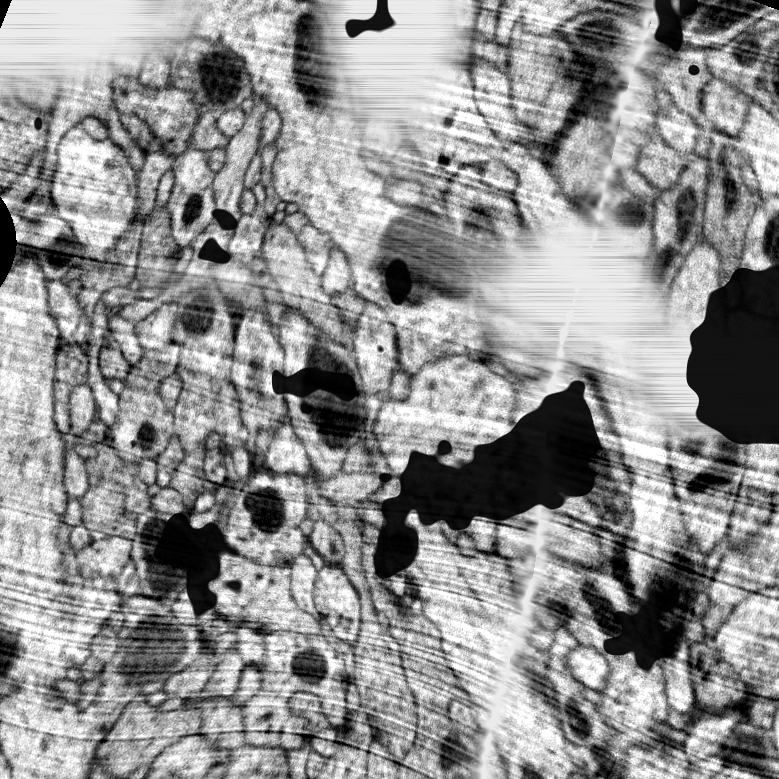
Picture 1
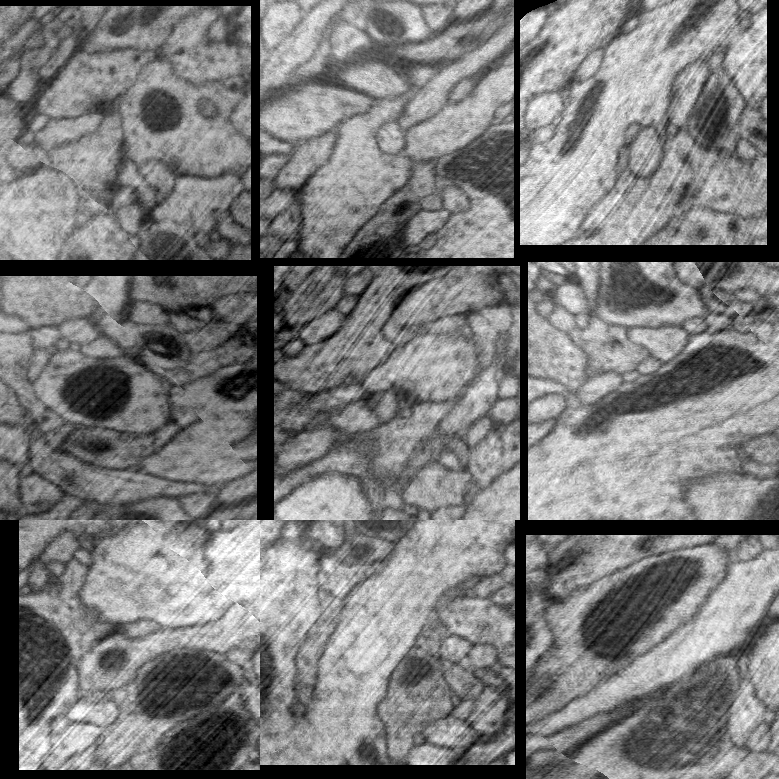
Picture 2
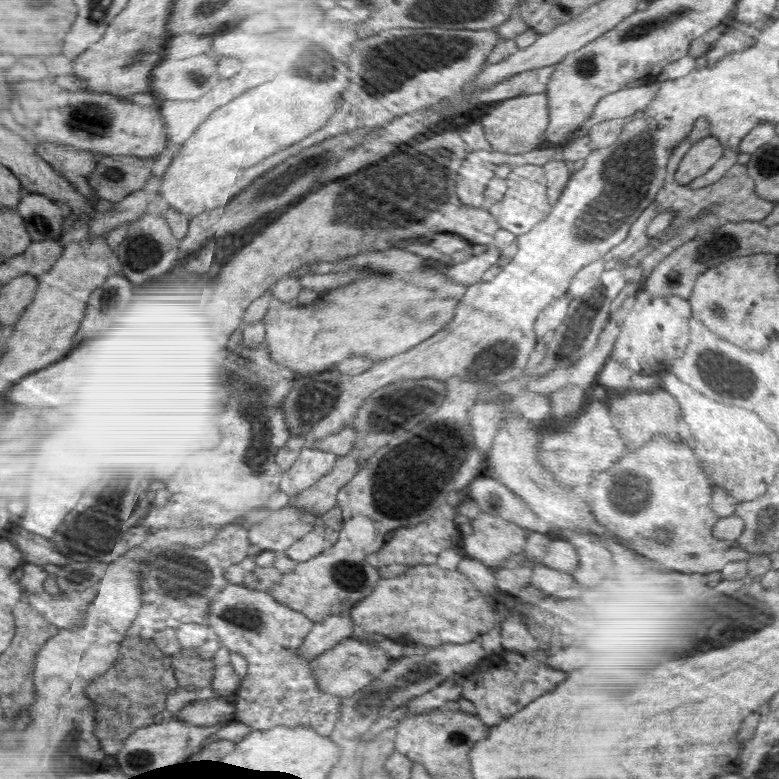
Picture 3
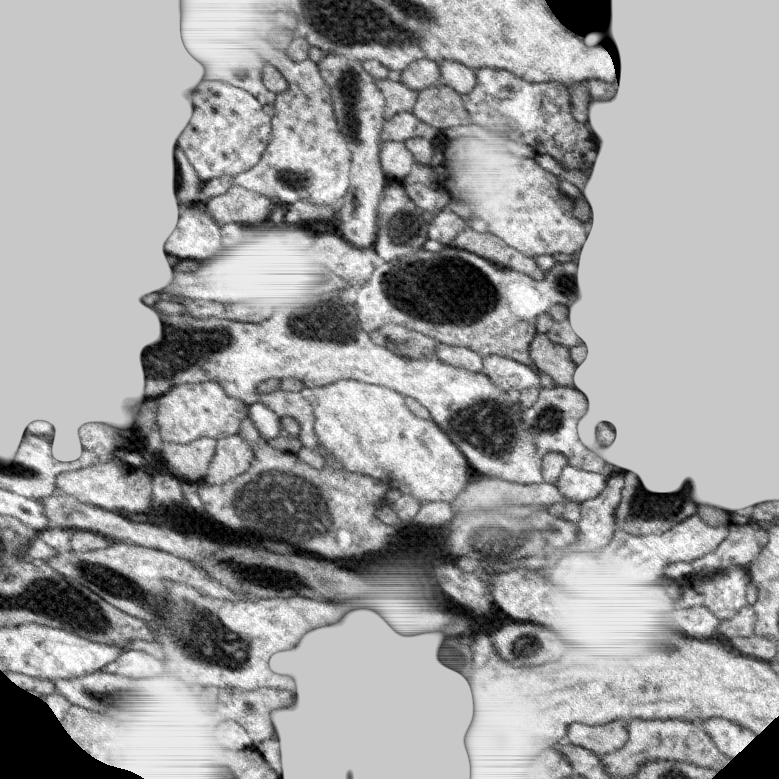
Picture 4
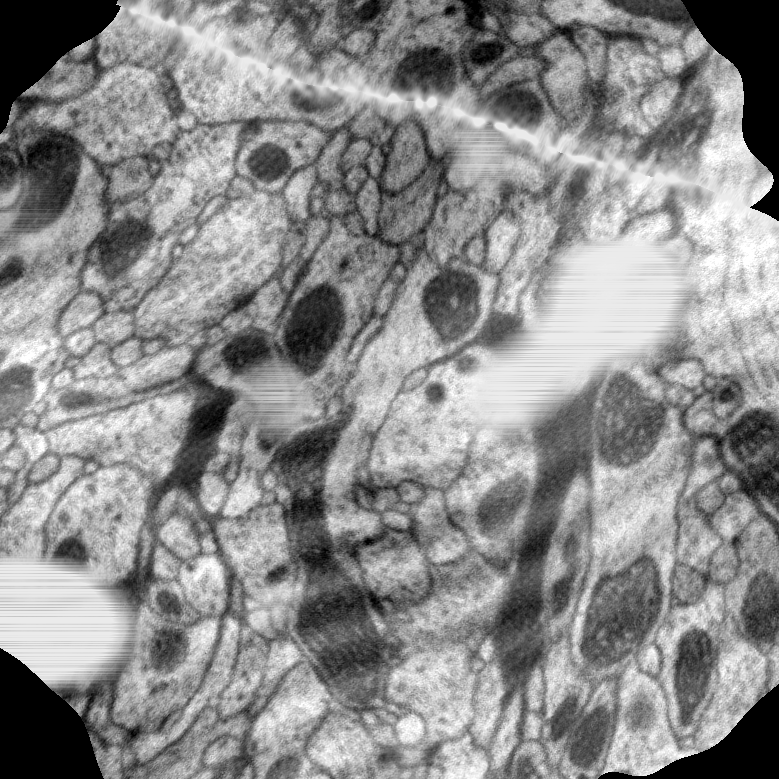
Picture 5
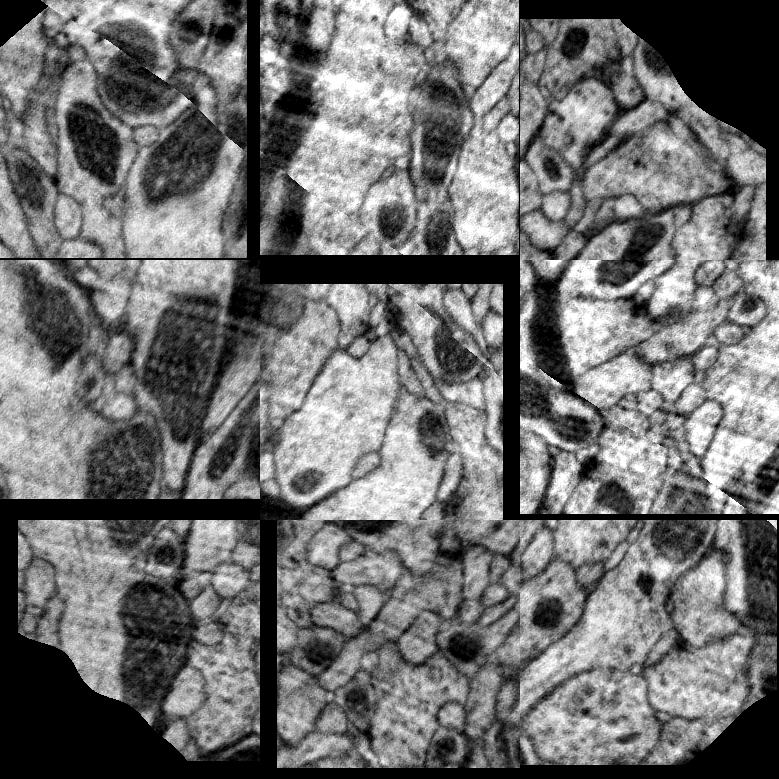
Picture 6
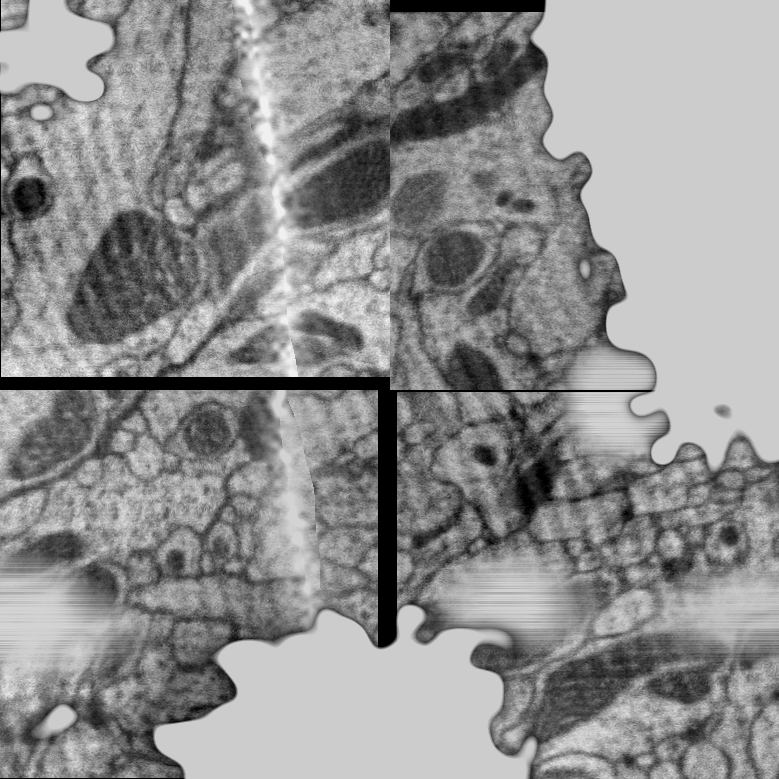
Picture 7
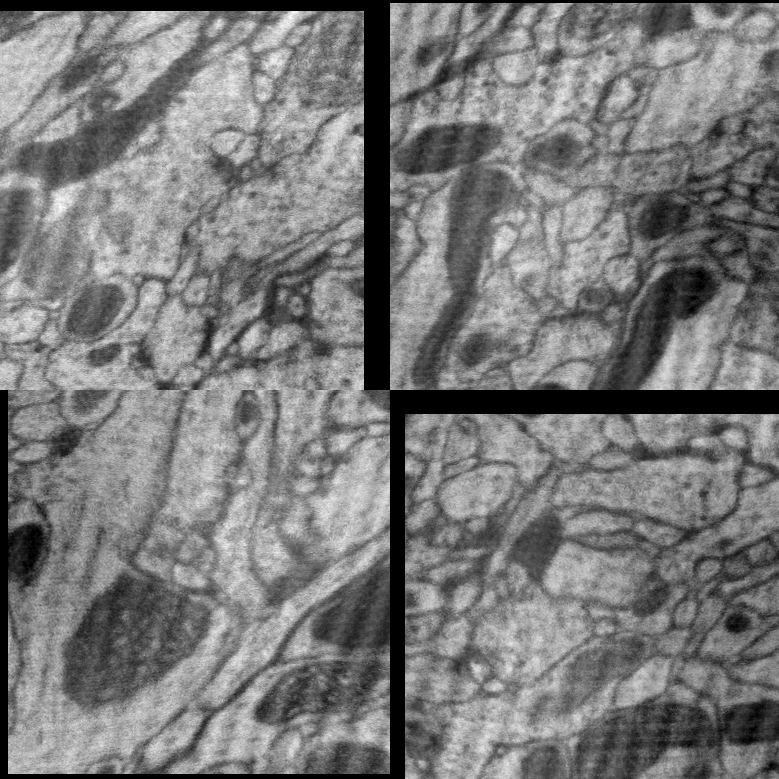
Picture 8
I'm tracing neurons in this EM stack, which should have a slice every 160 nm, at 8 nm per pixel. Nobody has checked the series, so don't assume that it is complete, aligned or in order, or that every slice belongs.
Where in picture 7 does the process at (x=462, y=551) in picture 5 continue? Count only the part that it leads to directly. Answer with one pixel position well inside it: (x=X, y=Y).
(x=390, y=260)

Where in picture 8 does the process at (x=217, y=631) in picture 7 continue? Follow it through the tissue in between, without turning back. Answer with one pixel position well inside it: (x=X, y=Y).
(x=585, y=213)

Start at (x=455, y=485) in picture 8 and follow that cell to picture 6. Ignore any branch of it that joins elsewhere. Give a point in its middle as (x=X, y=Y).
(x=527, y=399)

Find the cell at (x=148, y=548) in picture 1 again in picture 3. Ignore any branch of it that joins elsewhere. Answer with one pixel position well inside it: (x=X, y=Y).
(x=659, y=510)

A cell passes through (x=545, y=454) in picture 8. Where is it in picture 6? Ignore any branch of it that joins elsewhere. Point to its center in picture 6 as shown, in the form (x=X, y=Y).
(x=472, y=394)

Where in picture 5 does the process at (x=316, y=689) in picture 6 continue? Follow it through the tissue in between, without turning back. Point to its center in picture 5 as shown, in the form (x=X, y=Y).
(x=563, y=85)

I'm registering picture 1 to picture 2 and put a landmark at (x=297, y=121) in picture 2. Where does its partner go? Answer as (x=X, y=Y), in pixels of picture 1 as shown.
(x=519, y=83)

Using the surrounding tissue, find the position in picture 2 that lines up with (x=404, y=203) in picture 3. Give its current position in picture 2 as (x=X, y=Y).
(x=674, y=759)

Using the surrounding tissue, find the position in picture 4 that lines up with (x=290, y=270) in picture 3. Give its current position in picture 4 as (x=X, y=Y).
(x=385, y=521)

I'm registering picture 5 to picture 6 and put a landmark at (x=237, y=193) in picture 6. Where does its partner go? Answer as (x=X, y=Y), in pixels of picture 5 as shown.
(x=570, y=596)

